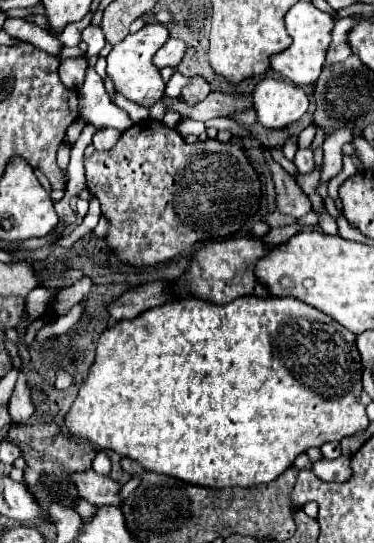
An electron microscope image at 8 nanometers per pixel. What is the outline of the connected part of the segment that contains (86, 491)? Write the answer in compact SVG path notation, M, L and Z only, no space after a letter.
M84 471L78 475L70 475L74 479L74 487L78 493L92 505L120 505L122 499L118 497L120 485L106 475L98 475L96 471Z

